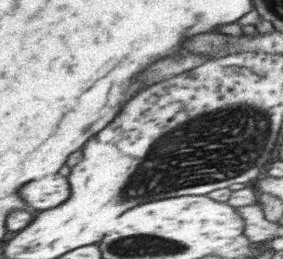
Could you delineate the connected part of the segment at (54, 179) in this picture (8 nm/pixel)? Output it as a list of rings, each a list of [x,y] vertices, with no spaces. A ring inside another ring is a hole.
[[[54,174],[24,184],[20,188],[28,208],[45,211],[62,204],[70,196],[68,178]]]

